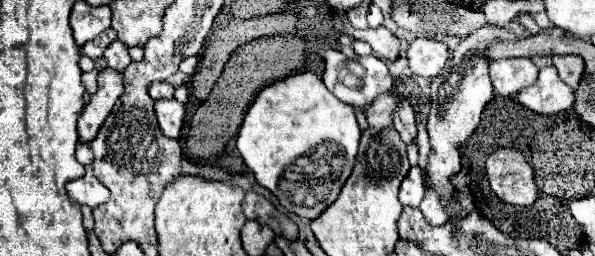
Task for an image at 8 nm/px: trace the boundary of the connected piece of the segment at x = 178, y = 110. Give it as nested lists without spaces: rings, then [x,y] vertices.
[[[157,100],[155,102],[155,114],[159,120],[159,128],[169,138],[179,138],[185,118],[185,108],[181,102],[173,100]]]

